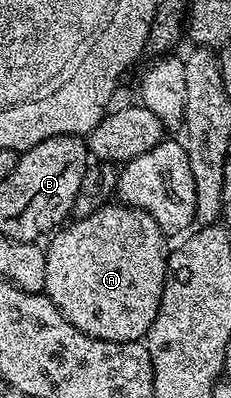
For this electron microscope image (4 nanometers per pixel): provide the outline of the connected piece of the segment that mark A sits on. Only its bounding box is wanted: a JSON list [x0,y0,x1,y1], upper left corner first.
[44,205,167,342]

